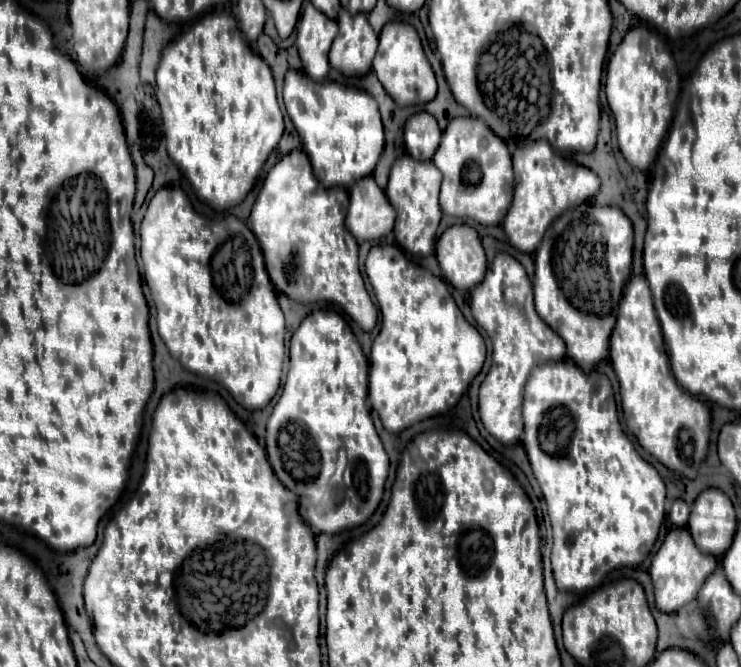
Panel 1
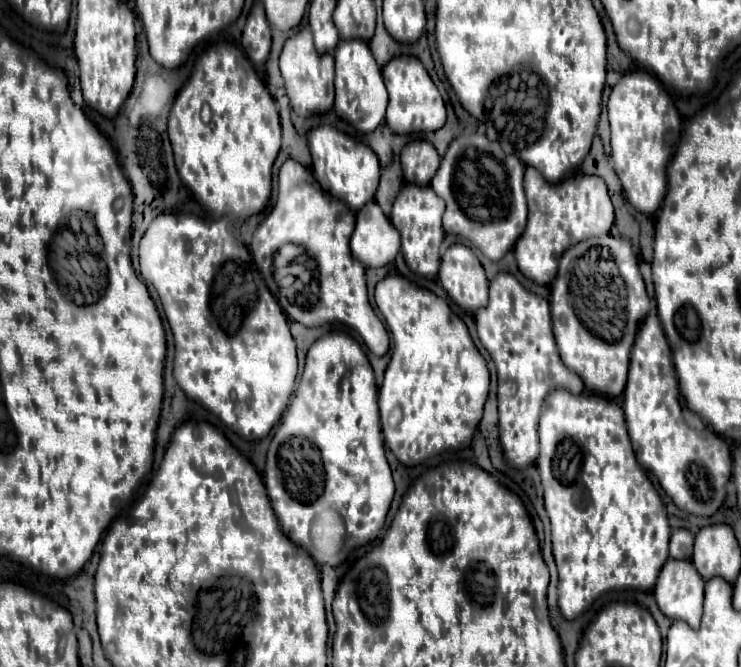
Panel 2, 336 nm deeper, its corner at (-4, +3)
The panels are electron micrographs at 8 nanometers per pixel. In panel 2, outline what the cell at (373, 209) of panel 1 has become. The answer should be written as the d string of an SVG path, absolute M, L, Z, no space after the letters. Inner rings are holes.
M368 201L368 205L356 213L356 229L350 247L354 257L366 267L382 267L396 259L400 251L400 233L392 229L390 219L376 201Z

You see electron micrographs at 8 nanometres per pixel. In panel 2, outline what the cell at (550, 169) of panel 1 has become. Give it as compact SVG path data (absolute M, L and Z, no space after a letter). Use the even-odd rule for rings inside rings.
M526 167L524 191L528 197L528 225L514 245L520 271L540 285L548 285L558 269L560 255L574 243L606 235L614 223L614 207L608 187L598 175L576 175L560 183L550 183L532 167Z

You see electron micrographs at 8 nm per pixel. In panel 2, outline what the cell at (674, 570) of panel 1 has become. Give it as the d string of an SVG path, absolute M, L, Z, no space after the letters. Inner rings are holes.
M672 557L664 563L664 569L660 571L660 577L654 587L654 597L660 607L660 611L670 617L670 619L682 619L686 621L692 629L700 629L700 617L702 617L702 607L704 607L704 579L700 573L696 573L696 567L692 561L672 561Z

